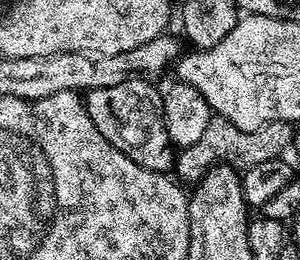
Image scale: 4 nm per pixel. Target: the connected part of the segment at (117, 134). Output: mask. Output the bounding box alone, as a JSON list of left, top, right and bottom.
[83,79,177,173]

